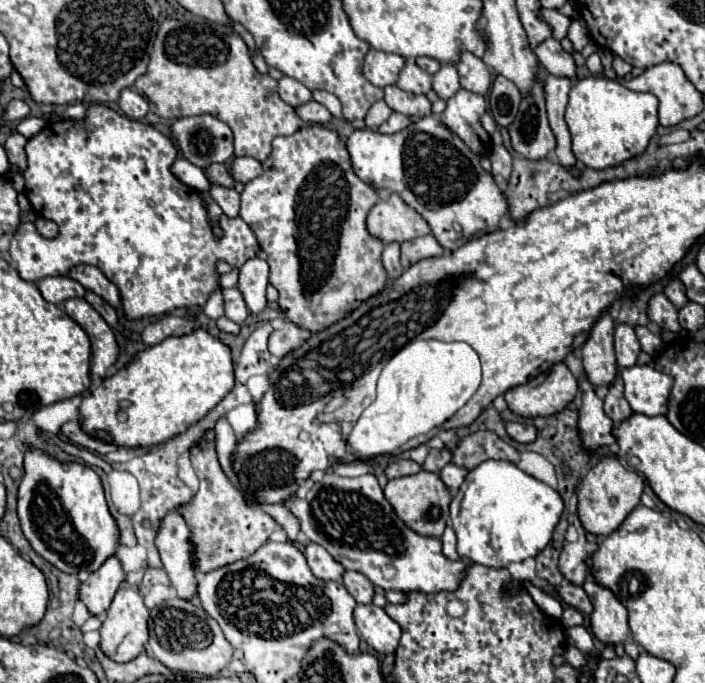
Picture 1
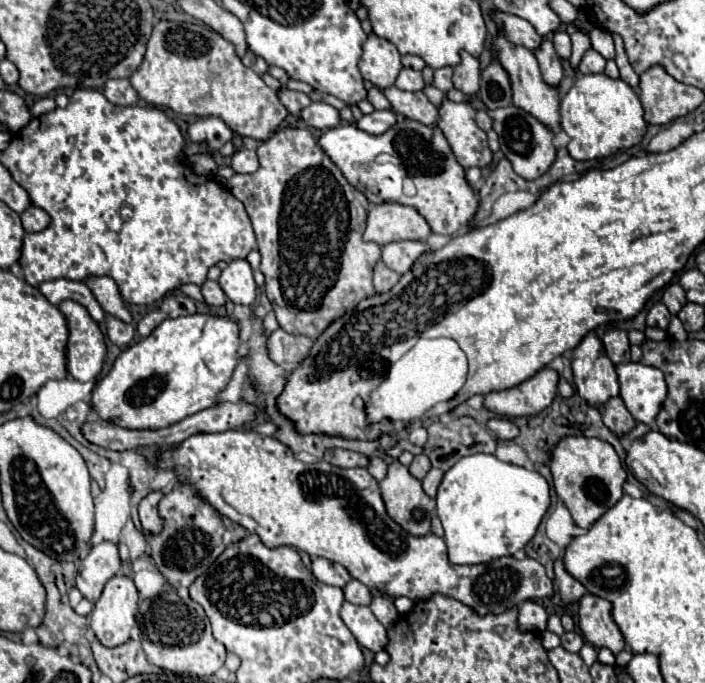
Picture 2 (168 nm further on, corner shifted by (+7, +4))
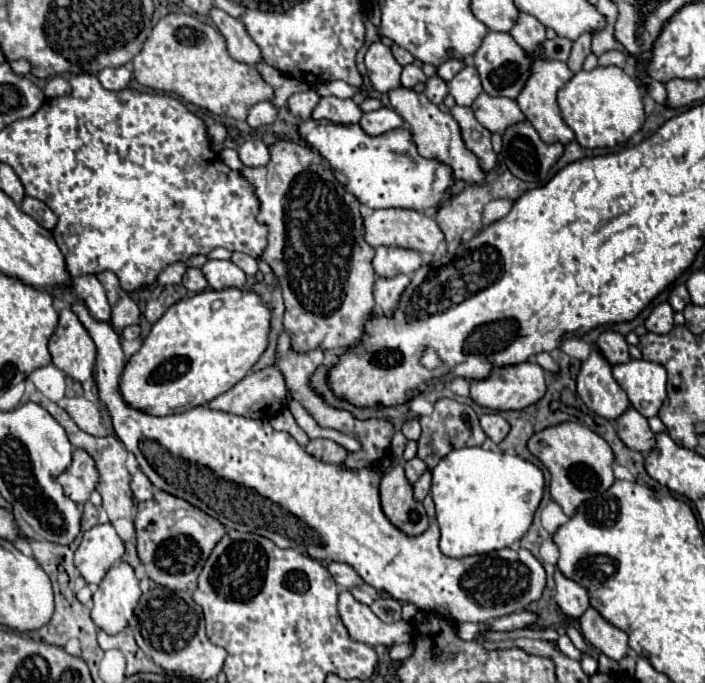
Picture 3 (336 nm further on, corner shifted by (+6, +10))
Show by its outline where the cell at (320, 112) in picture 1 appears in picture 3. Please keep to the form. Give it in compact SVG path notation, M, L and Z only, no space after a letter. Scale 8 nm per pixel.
M323 96L315 106L313 120L329 120L335 124L353 124L359 122L361 110L353 100L343 100L337 96Z

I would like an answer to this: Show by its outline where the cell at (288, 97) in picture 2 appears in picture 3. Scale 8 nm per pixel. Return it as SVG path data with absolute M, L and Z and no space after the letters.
M307 90L307 92L295 92L289 96L287 100L287 108L293 116L301 118L301 120L309 120L313 108L319 102L319 94L315 90Z

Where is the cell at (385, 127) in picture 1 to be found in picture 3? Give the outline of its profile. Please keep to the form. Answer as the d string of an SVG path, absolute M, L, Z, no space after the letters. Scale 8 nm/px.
M381 106L379 110L373 110L373 112L367 112L361 116L359 120L361 128L371 134L371 136L379 136L379 134L385 134L393 128L401 128L403 126L403 120L401 116L393 110L393 108L387 108L387 106Z

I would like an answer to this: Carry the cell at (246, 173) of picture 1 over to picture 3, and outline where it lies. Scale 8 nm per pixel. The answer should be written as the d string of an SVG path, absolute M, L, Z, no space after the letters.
M245 140L237 154L245 166L265 166L269 162L269 150L261 140Z

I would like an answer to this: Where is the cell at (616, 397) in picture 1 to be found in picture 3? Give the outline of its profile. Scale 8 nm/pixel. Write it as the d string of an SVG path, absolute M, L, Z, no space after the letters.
M633 406L627 408L619 418L615 418L613 424L625 446L643 454L647 454L655 446L655 434L651 432L647 418L641 416Z

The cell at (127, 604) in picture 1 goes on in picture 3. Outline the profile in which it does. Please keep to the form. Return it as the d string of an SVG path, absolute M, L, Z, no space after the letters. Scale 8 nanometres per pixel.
M117 562L101 580L93 594L91 620L109 636L127 628L129 618L141 598L139 580L127 562Z

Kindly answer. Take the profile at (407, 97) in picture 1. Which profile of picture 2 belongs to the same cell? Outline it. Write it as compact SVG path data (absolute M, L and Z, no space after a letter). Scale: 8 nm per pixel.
M392 86L392 88L386 88L384 94L396 114L404 114L410 120L436 128L438 108L426 98L424 92L404 92L404 90L398 90L396 86Z

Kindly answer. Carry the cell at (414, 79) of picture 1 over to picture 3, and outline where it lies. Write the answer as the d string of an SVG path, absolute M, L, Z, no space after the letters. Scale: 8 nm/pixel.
M409 64L403 68L403 74L401 74L401 86L405 88L413 88L415 84L419 82L427 82L427 76L423 74L423 70L415 64Z

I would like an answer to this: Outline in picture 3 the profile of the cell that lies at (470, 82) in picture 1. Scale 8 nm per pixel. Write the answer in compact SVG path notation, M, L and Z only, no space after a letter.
M465 64L465 68L449 82L449 92L459 106L471 106L473 100L483 92L477 68L473 64Z

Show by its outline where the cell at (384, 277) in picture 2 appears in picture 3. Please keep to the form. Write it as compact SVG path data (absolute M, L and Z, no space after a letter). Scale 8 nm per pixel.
M403 274L393 276L393 278L383 278L383 276L375 278L375 288L373 288L375 302L387 316L391 314L391 310L399 302L399 296L407 284L409 284L409 276L403 276Z

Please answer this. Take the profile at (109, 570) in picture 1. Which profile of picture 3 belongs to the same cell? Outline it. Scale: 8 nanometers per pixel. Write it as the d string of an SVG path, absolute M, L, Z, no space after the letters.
M99 524L83 534L83 542L75 552L75 566L87 584L97 586L107 570L121 560L125 552L123 540L111 524Z

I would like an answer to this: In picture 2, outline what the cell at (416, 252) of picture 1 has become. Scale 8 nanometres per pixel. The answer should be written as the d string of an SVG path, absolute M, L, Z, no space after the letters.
M392 242L382 246L382 262L398 274L406 274L424 252L430 252L426 242Z

